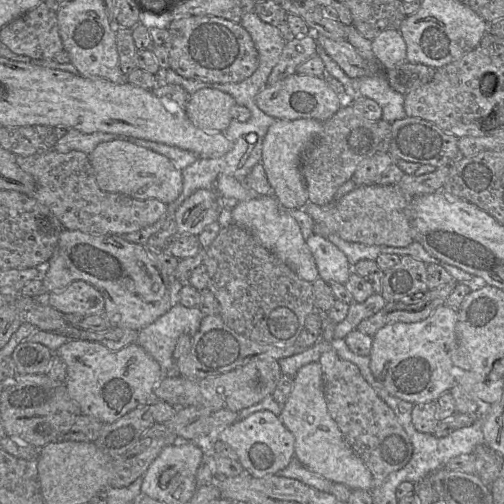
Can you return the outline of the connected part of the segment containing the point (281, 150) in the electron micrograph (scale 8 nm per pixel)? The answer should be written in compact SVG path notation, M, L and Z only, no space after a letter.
M315 119L276 120L263 140L261 164L267 180L274 189L274 197L285 209L301 208L308 202L308 192L301 173L301 160L305 150L321 133L323 122Z

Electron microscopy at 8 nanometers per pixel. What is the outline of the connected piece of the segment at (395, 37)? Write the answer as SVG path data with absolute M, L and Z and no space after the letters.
M399 30L382 31L372 40L372 50L375 59L384 70L408 62L407 46Z

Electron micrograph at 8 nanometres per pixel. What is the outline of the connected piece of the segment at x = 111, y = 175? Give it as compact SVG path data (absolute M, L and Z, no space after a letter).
M115 139L102 142L88 157L97 184L103 191L123 194L137 200L158 199L165 204L174 202L182 192L181 170L176 169L164 155L129 141Z

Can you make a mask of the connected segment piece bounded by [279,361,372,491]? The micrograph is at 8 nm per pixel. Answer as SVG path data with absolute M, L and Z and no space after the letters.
M318 361L310 362L296 372L292 390L282 405L279 418L294 435L295 456L306 468L332 482L343 483L351 489L361 488L370 491L370 470L349 446L328 411L323 390L322 368Z

